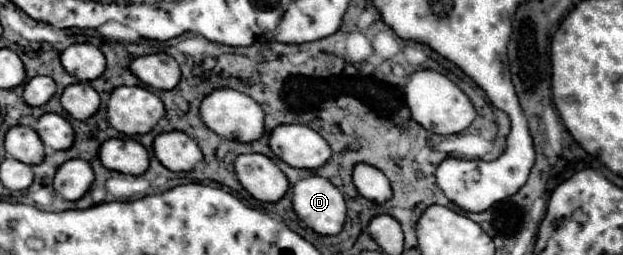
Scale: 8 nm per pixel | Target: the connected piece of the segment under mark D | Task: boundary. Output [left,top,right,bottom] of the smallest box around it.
[291,175,345,235]

